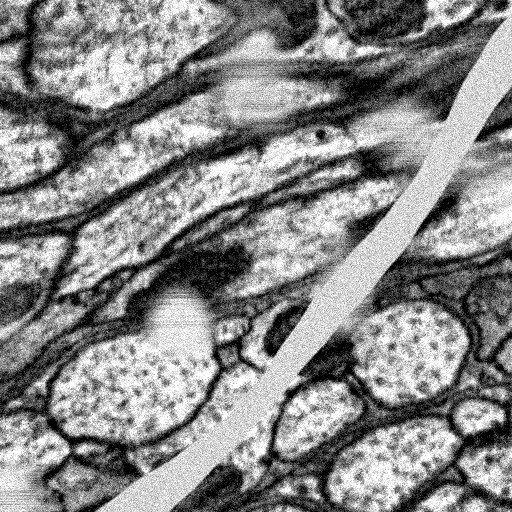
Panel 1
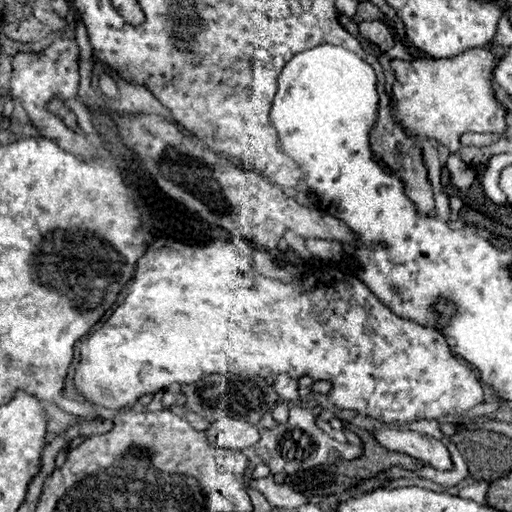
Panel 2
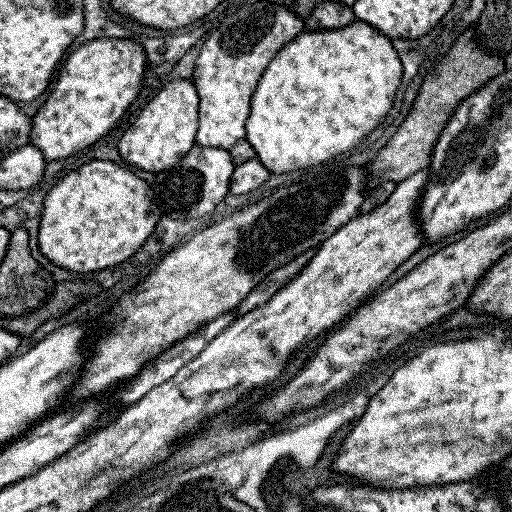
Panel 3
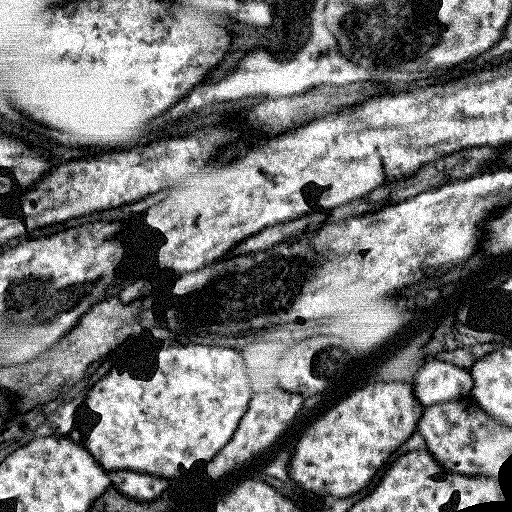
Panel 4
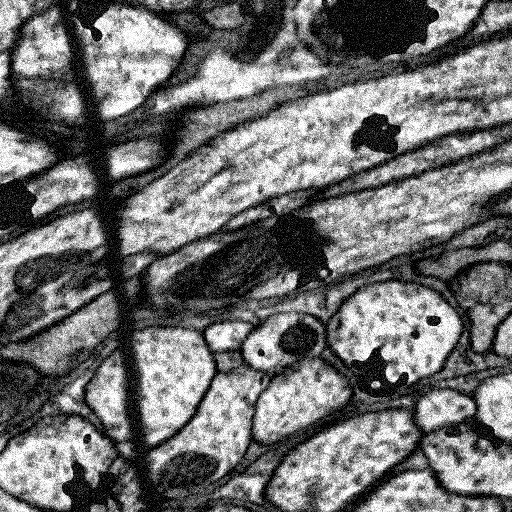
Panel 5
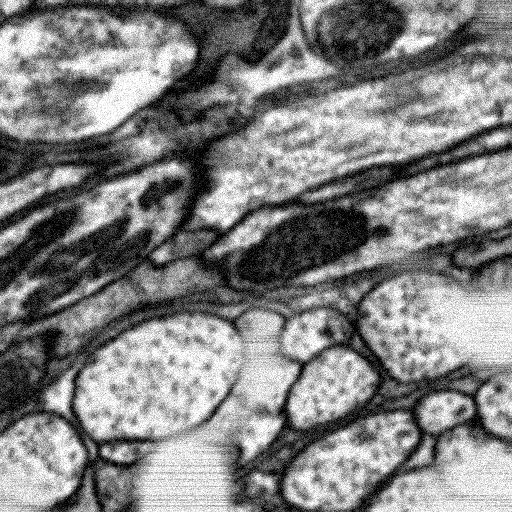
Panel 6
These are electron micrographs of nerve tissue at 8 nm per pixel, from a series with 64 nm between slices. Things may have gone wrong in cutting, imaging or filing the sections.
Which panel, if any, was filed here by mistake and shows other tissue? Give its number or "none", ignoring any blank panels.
2

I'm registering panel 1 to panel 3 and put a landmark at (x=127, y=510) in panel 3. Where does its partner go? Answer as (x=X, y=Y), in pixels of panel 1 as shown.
(x=435, y=34)

